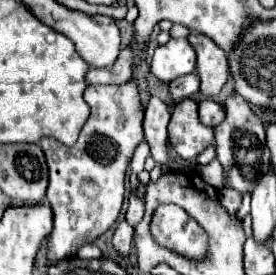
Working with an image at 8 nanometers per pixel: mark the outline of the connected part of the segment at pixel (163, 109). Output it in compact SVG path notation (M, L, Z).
M152 96L146 110L144 110L144 136L150 146L150 154L158 164L168 164L170 170L182 170L180 166L170 162L170 158L166 154L168 120L170 120L168 104L162 102L158 96Z

